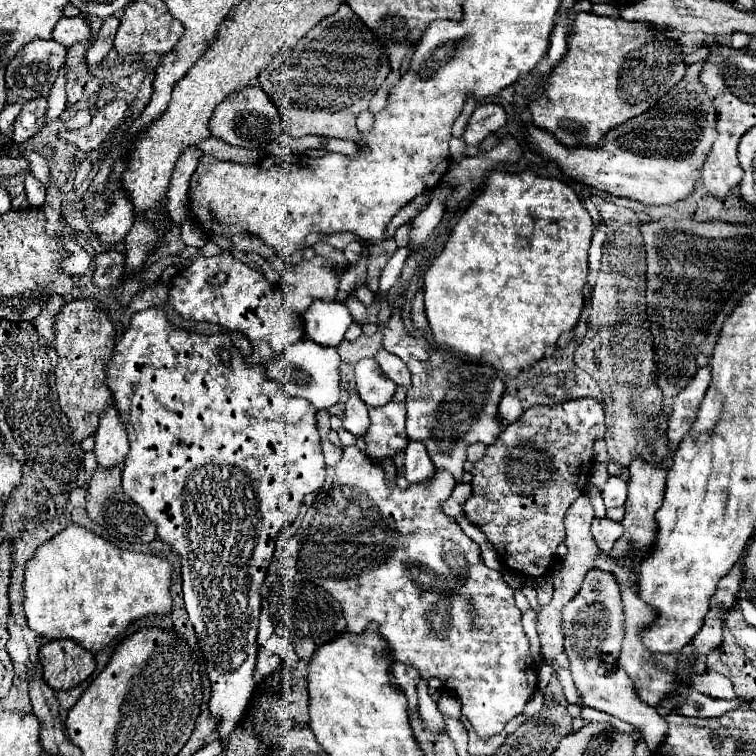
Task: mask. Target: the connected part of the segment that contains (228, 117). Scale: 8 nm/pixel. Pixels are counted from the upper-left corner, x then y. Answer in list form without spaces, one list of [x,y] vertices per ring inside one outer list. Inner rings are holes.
[[[250,85],[246,89],[238,89],[230,93],[210,117],[210,133],[212,137],[218,137],[230,145],[246,147],[246,149],[264,149],[270,141],[274,141],[278,135],[284,133],[282,119],[278,109],[274,109],[274,103],[258,89],[256,85]]]

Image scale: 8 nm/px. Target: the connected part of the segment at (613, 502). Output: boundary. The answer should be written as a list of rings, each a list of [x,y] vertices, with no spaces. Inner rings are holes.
[[[610,477],[604,487],[606,507],[622,507],[626,503],[626,481],[620,477]]]

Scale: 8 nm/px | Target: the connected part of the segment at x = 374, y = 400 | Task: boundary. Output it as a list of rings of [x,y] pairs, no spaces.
[[[360,359],[354,367],[354,379],[356,379],[356,391],[358,397],[368,407],[382,407],[388,401],[392,401],[396,393],[396,383],[388,379],[380,365],[374,359]]]

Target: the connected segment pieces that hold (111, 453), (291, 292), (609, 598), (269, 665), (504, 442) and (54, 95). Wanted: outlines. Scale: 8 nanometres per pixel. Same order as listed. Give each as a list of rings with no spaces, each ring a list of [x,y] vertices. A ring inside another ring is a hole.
[[[110,405],[102,417],[100,427],[96,431],[96,447],[94,453],[102,467],[120,465],[128,453],[128,435],[126,427],[120,419],[120,411]]]
[[[314,257],[312,261],[302,261],[300,265],[288,269],[281,273],[280,278],[280,290],[284,293],[284,305],[294,311],[294,313],[304,313],[308,311],[308,307],[320,299],[320,301],[334,301],[336,297],[336,289],[338,289],[338,281],[340,281],[340,275],[334,273],[334,269],[330,269],[328,261],[322,261],[322,257]]]
[[[592,569],[590,573],[586,573],[580,591],[570,603],[562,607],[562,633],[572,681],[580,693],[580,705],[606,711],[626,723],[632,723],[634,727],[644,731],[648,749],[658,749],[658,745],[666,737],[666,721],[656,713],[656,709],[640,701],[632,679],[618,665],[624,639],[624,611],[618,583],[610,573],[600,569]]]
[[[260,649],[258,663],[256,663],[256,683],[262,681],[262,677],[268,677],[270,673],[274,673],[274,669],[278,669],[278,665],[280,665],[280,657],[278,655]]]
[[[574,399],[556,405],[534,405],[526,409],[518,421],[508,425],[498,441],[486,447],[482,459],[474,463],[472,469],[472,497],[464,503],[466,519],[478,527],[510,571],[518,571],[528,579],[540,579],[550,573],[556,561],[556,547],[564,541],[564,515],[572,501],[576,501],[590,477],[592,467],[592,447],[598,439],[604,439],[604,407],[596,399]]]
[[[62,65],[60,71],[58,71],[58,77],[50,89],[50,95],[48,95],[48,107],[46,107],[46,115],[44,115],[44,125],[56,121],[64,107],[66,107],[66,91],[64,91],[64,85],[66,85],[66,75],[68,75],[68,65]]]

